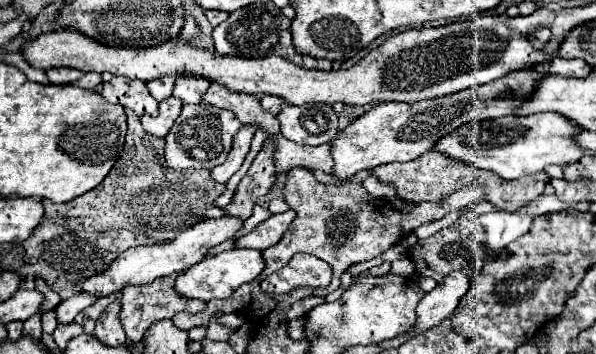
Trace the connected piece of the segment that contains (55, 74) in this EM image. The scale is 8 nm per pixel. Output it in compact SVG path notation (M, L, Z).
M50 68L46 70L50 84L70 84L82 76L80 70L74 68Z

